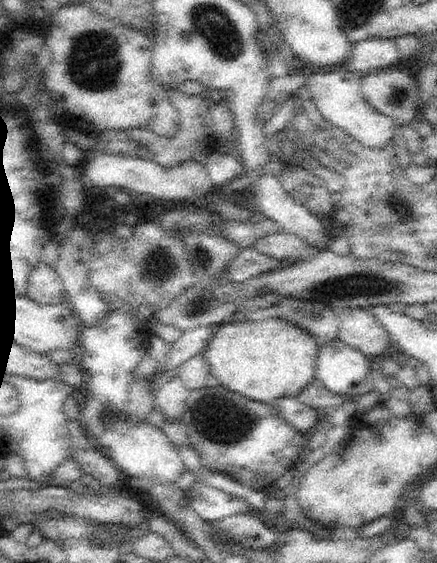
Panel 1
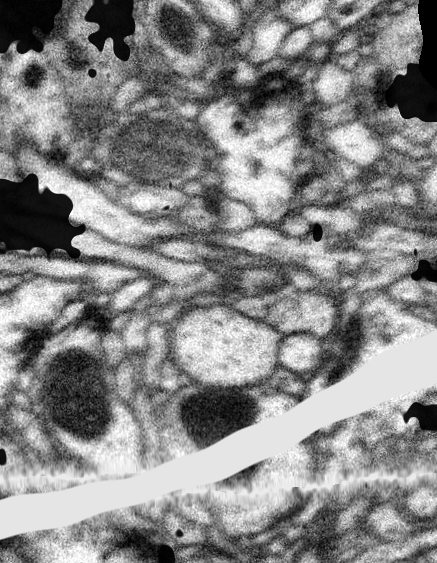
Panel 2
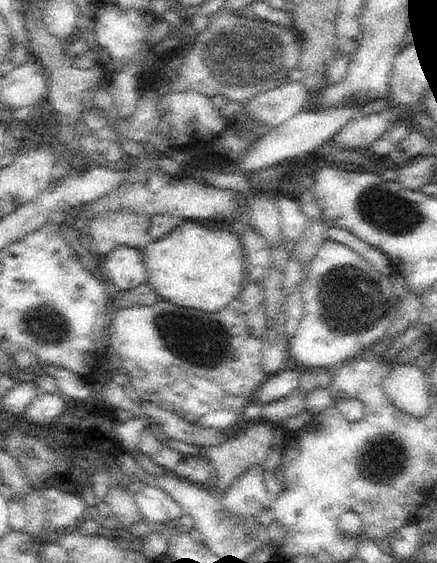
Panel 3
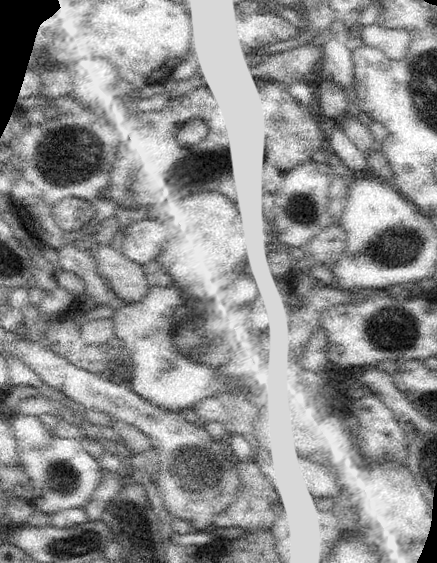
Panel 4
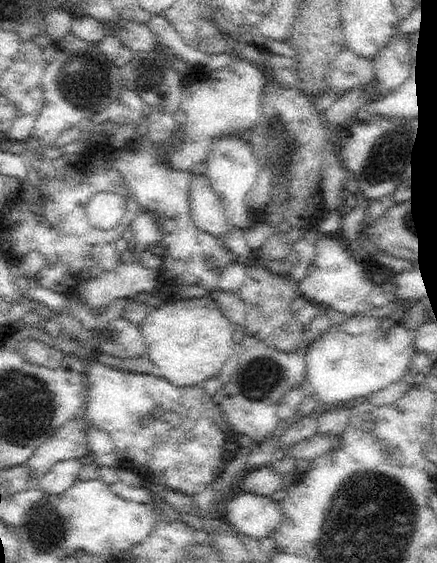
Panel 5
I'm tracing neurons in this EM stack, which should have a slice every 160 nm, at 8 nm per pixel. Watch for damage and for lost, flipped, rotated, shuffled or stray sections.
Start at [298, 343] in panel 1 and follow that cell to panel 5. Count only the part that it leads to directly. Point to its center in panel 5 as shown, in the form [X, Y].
[189, 340]

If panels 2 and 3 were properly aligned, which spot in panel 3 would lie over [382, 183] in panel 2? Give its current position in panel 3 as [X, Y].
[23, 117]

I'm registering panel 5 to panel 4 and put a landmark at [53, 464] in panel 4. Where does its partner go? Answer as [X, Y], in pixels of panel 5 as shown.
[76, 99]

